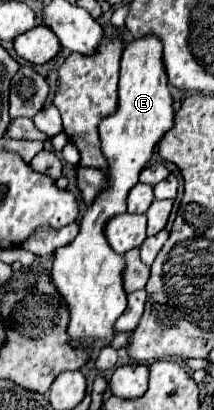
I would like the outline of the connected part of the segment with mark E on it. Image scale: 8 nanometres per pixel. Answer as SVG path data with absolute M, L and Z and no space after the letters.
M153 35L137 39L125 47L121 57L117 111L99 123L101 151L107 159L107 185L81 215L79 235L75 241L63 245L55 253L51 275L57 291L71 307L71 321L67 331L73 339L111 337L115 333L113 323L127 305L127 293L123 289L125 259L111 249L103 231L111 217L127 211L127 195L137 185L141 169L151 159L153 149L161 137L173 127L175 111L161 55L163 45Z

